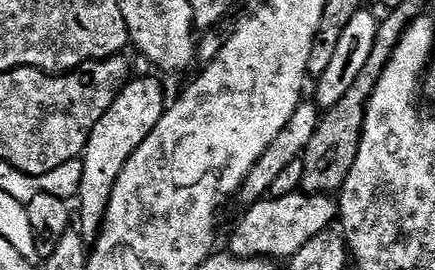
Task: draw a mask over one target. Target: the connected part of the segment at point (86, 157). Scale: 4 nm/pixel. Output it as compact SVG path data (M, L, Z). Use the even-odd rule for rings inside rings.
M154 77L133 78L118 94L108 112L96 123L89 135L88 145L81 156L82 169L80 189L77 200L80 201L80 215L76 217L80 225L78 232L82 243L92 247L102 231L104 217L107 215L108 203L112 189L132 153L148 137L148 133L159 124L168 106L161 83Z

